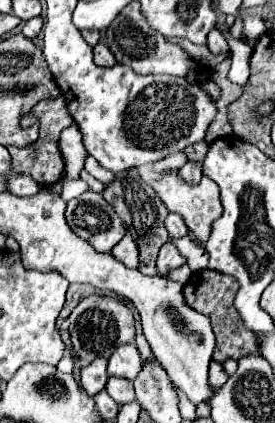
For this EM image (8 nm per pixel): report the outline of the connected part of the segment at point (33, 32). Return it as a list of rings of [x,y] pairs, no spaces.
[[[37,16],[37,18],[31,18],[31,20],[27,20],[27,22],[23,24],[23,34],[25,34],[27,38],[35,38],[35,36],[41,32],[41,28],[43,28],[43,18]]]

